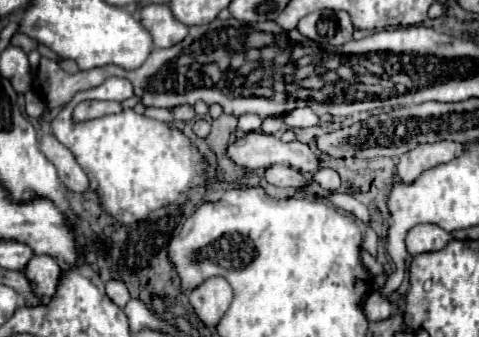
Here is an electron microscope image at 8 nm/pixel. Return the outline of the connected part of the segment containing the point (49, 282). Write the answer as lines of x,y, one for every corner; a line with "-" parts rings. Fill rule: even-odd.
34,255
24,267
24,275
34,295
38,295
40,299
46,299
54,295
58,279
62,277
62,267
50,255

